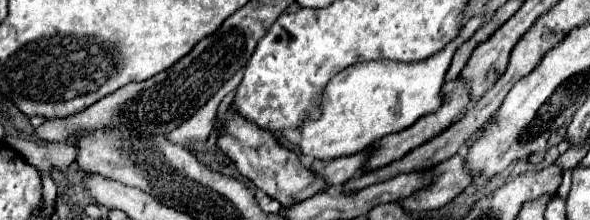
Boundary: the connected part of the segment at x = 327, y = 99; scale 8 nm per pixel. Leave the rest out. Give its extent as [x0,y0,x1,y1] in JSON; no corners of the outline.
[299,16,485,160]

